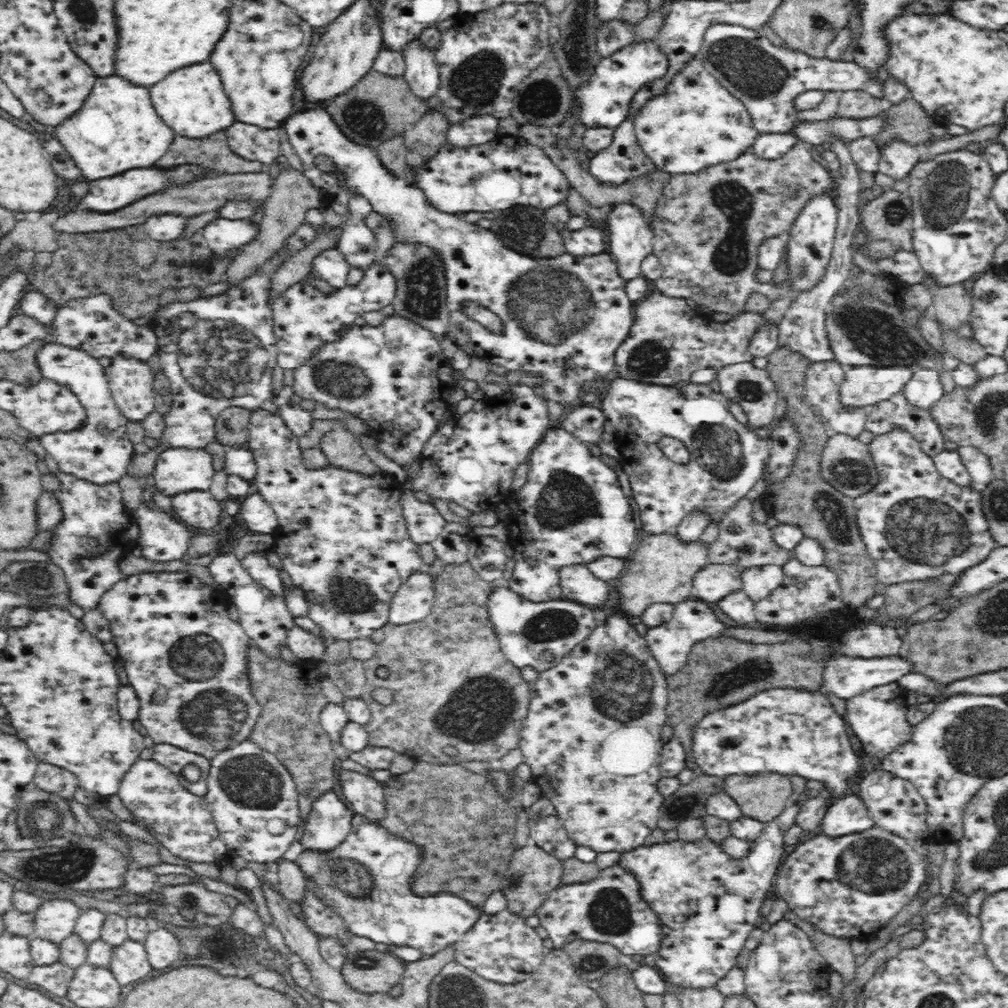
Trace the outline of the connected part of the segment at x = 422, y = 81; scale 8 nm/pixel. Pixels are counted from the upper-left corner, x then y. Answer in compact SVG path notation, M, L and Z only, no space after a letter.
M418 37L410 40L401 54L405 65L403 78L411 90L426 100L436 95L440 88L440 68L434 49L427 48Z

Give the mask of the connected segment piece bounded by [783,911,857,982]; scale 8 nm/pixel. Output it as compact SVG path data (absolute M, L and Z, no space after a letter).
M787 911L783 918L794 921L796 925L800 925L808 933L819 954L825 958L826 966L829 970L837 970L847 982L856 980L857 966L854 962L855 956L850 948L851 943L849 939L842 938L840 940L827 934L821 934L815 926L797 919L796 916L791 914L791 911Z

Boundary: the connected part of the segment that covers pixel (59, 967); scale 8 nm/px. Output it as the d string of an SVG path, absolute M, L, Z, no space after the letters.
M58 961L48 966L36 965L25 980L30 984L40 986L45 991L48 990L52 994L56 994L56 996L66 996L74 974L76 974L75 968Z

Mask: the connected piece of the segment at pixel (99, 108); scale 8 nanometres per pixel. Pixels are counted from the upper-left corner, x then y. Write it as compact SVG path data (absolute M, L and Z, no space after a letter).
M114 75L98 77L80 110L52 130L86 180L116 176L132 168L152 168L174 138L156 116L148 90L132 88Z

